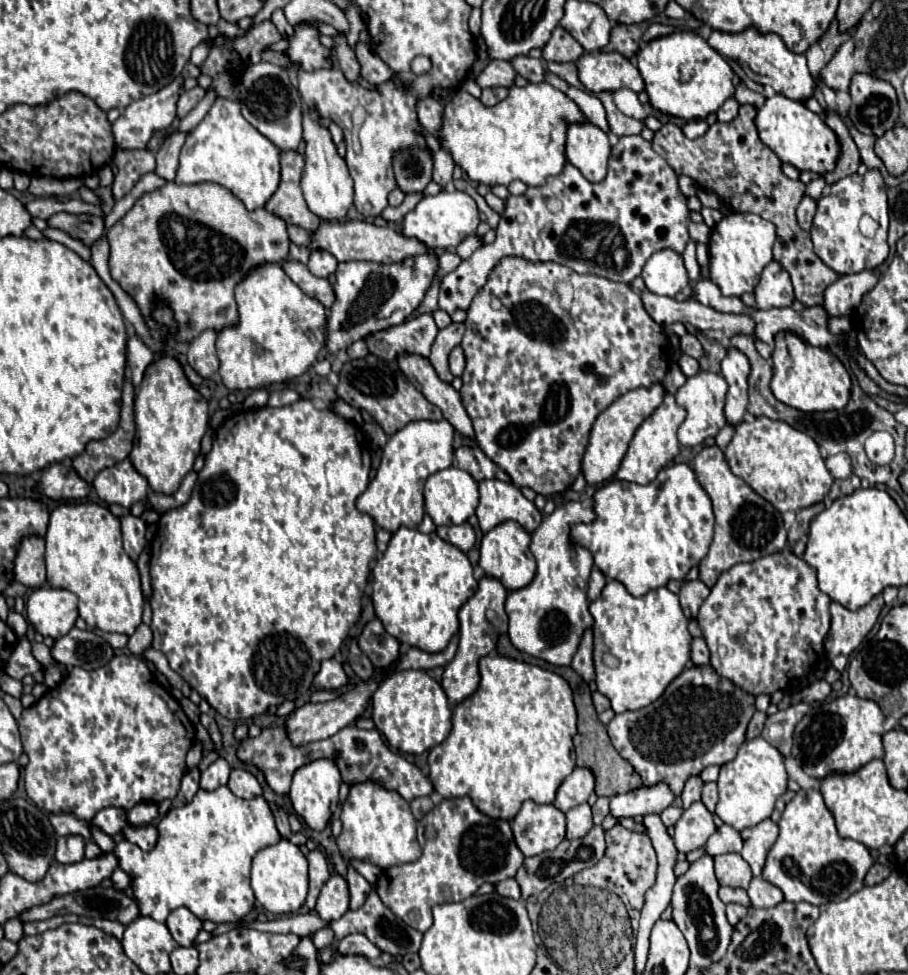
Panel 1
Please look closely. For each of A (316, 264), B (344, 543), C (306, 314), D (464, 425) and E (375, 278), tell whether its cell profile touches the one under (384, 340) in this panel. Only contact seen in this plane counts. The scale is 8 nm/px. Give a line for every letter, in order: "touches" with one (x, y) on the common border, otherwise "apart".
A: apart
B: apart
C: apart
D: touches (411, 354)
E: touches (385, 328)

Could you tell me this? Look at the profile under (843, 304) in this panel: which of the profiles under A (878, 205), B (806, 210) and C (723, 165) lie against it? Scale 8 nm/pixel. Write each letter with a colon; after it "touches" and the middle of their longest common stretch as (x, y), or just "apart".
A: touches (855, 272)
B: apart
C: touches (826, 287)

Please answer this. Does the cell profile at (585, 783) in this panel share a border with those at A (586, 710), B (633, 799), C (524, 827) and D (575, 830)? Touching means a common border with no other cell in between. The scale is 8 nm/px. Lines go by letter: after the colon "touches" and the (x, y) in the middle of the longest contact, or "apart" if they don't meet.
A: touches (592, 774)
B: apart
C: touches (557, 808)
D: touches (575, 806)

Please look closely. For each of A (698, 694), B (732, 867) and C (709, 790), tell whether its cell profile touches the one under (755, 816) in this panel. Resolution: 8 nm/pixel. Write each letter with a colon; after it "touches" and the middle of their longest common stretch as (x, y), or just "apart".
A: touches (734, 755)
B: apart
C: touches (718, 797)

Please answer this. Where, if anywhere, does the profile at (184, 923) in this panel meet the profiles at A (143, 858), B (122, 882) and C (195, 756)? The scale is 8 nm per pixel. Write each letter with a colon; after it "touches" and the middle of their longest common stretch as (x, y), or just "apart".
A: touches (186, 908)
B: apart
C: apart

